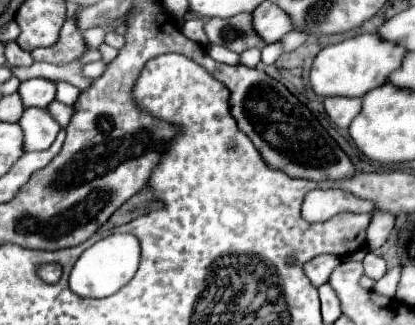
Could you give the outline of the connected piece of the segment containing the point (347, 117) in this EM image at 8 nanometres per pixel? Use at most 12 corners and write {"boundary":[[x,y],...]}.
{"boundary":[[325,97],[325,111],[337,127],[349,127],[361,99]]}

